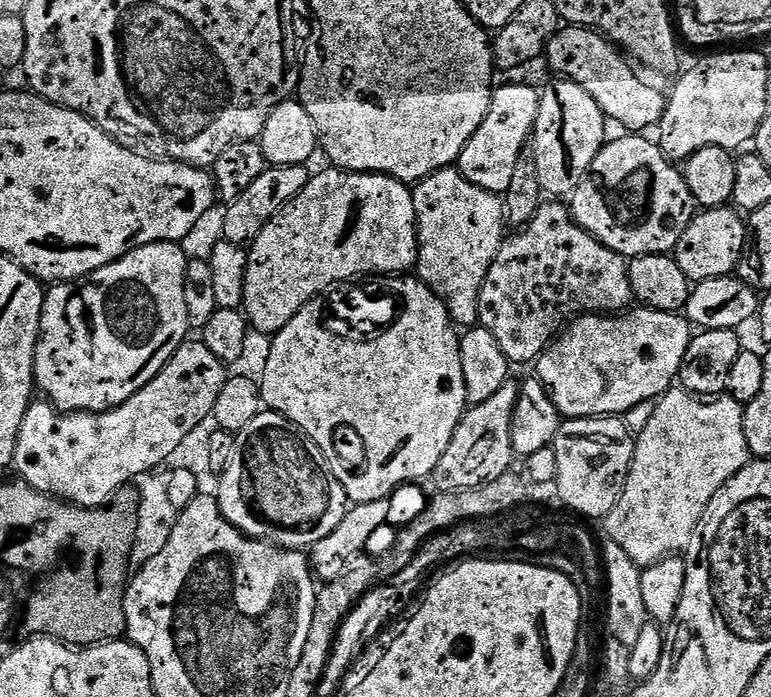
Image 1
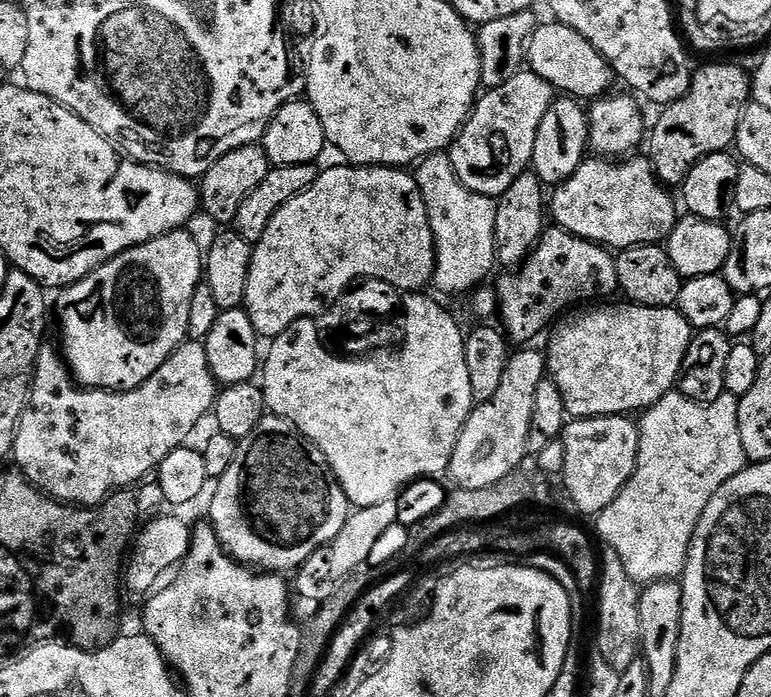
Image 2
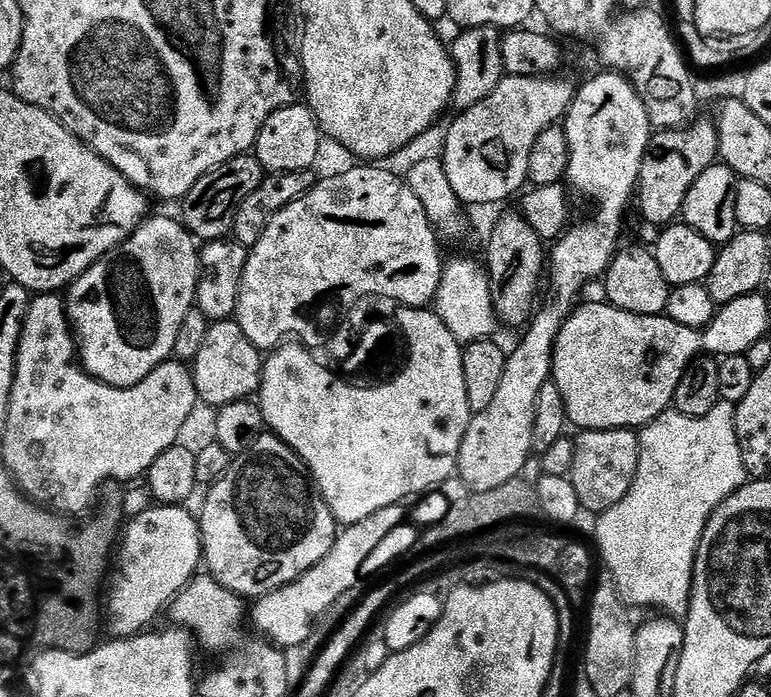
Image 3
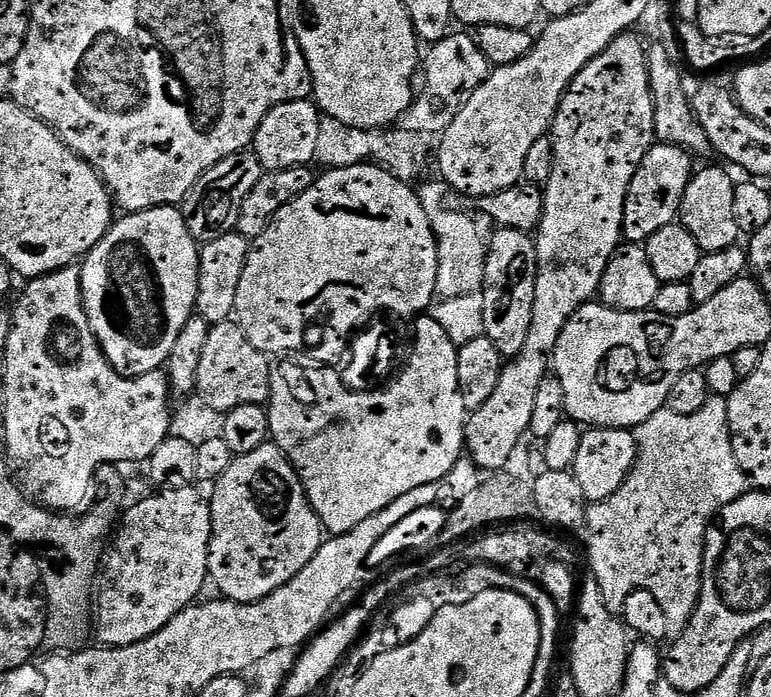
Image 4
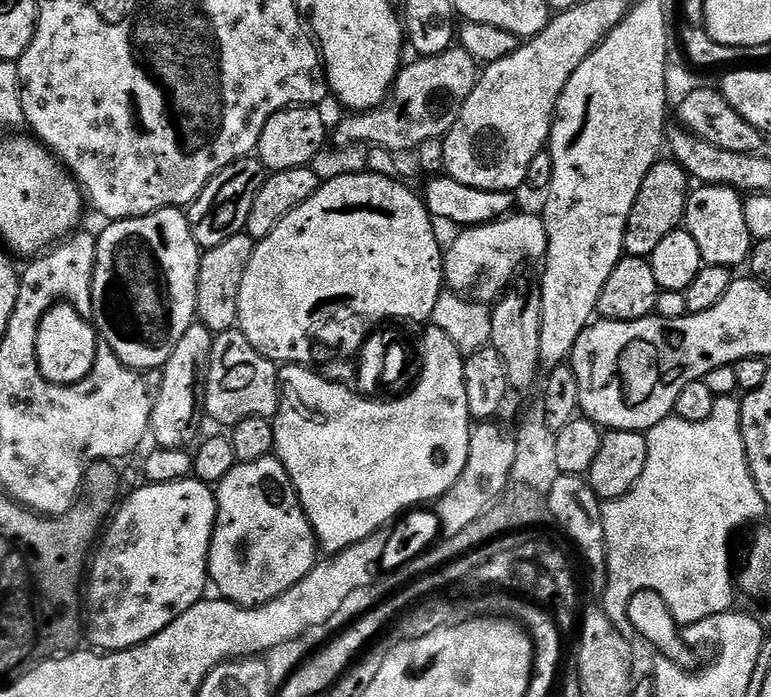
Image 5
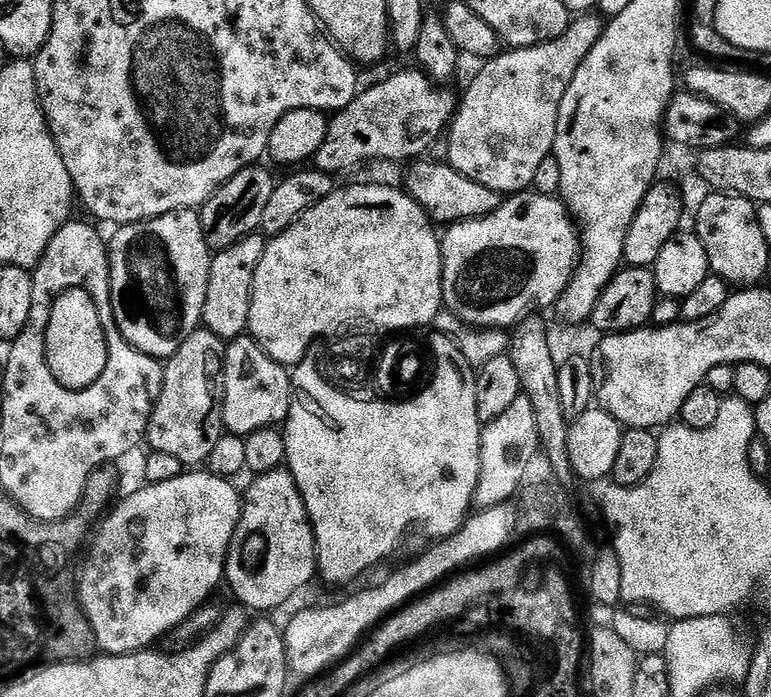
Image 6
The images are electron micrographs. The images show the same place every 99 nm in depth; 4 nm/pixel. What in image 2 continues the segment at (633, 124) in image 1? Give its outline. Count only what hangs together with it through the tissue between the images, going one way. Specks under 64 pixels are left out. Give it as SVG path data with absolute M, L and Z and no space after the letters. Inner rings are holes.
M559 22L541 23L533 38L529 41L526 64L538 78L542 78L557 93L565 97L573 97L581 102L595 102L609 91L614 73L611 66L602 58L600 52L594 50L589 40L580 40L577 48L572 48L574 34L570 26Z

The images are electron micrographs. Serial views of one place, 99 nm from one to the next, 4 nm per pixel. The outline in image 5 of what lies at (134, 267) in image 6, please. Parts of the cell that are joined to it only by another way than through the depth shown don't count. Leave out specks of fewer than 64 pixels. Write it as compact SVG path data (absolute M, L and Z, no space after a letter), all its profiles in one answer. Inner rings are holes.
M163 208L139 220L112 222L107 227L104 233L99 233L96 242L99 272L94 288L96 297L92 301L95 327L103 343L112 347L127 368L163 369L170 354L174 354L174 346L178 346L182 334L186 334L194 322L193 297L196 295L202 249L190 230L187 215L179 208Z

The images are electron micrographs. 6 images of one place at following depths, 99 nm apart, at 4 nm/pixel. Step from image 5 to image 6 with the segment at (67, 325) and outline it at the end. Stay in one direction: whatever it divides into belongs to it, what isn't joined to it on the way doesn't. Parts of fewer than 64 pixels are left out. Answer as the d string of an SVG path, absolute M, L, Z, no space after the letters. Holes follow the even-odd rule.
M83 287L68 288L52 301L45 328L45 362L64 389L88 388L102 373L107 360L107 342L99 311L99 305Z

